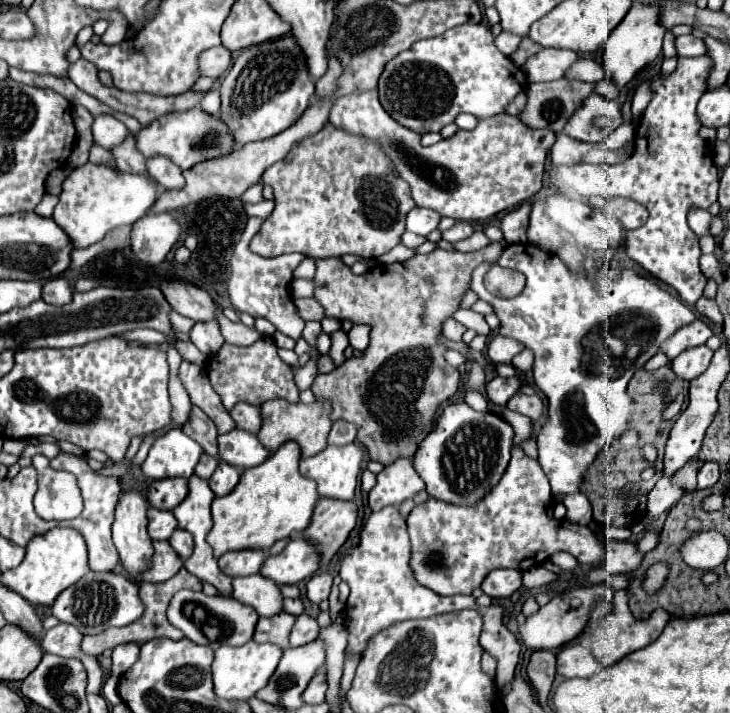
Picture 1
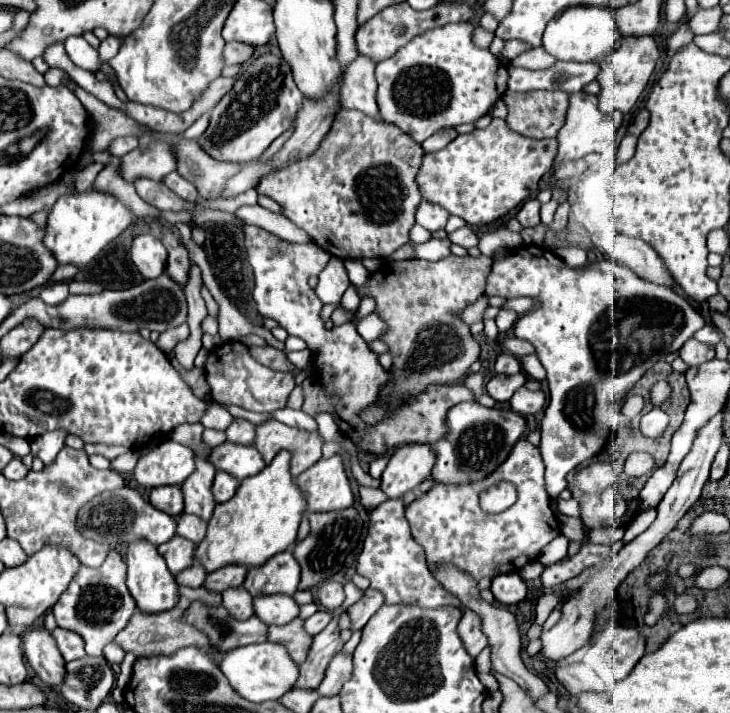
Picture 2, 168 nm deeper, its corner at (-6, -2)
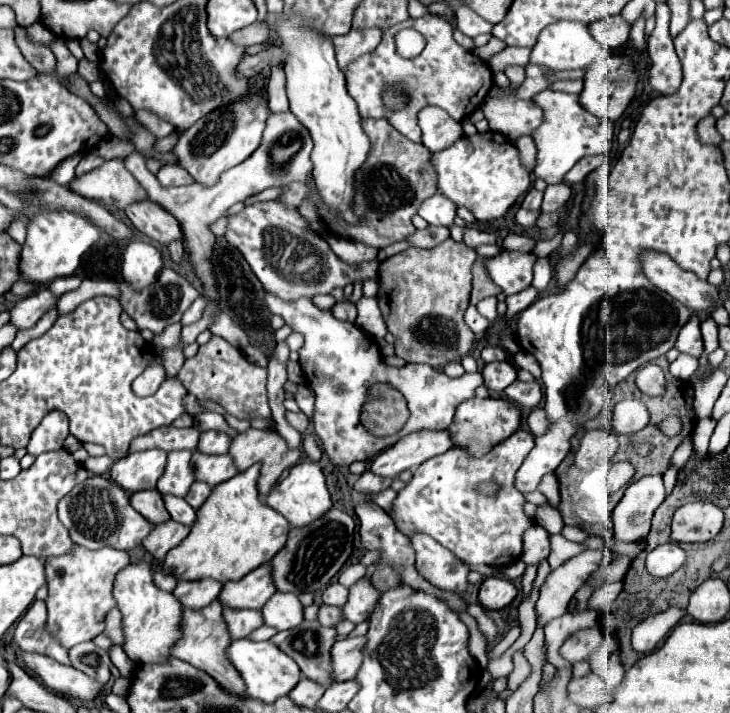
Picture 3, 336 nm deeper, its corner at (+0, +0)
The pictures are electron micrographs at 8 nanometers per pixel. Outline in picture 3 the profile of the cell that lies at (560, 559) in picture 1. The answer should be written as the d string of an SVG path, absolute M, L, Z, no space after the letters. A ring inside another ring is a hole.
M535 525L527 535L525 535L525 541L523 541L523 561L527 565L539 565L541 561L549 559L549 553L551 553L551 541L549 541L549 533Z

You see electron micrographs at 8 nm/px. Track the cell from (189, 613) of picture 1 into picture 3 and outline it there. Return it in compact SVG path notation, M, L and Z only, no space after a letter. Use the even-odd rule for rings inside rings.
M261 625L261 627L257 627L253 633L249 633L249 639L253 639L253 641L267 641L267 639L271 639L275 633L277 633L277 629L267 627L267 625Z

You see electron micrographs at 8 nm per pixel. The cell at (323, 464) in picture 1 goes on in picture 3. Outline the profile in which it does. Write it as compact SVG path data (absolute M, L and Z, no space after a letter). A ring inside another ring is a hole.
M301 461L297 463L289 475L277 485L273 487L271 495L265 499L265 503L269 503L269 507L277 509L291 525L295 527L301 527L301 525L309 525L313 523L315 519L319 519L323 513L327 513L331 507L333 507L333 501L331 501L331 493L327 489L327 481L325 481L325 475L323 475L323 469L321 469L321 463L315 463L315 461Z

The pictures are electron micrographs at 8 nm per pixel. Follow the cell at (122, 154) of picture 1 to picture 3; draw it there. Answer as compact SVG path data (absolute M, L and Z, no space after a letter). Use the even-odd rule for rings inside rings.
M281 201L255 203L237 215L227 215L227 241L243 253L263 287L277 293L277 297L327 295L331 289L345 287L355 279L375 279L379 269L377 259L361 263L359 267L349 267L339 261L327 241L307 227L299 211Z

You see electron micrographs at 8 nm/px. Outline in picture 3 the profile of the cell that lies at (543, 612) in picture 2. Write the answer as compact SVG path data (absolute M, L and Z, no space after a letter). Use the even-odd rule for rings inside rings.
M521 627L511 629L511 631L509 631L509 633L507 633L507 635L505 635L505 637L503 637L503 639L501 639L493 649L491 649L491 655L493 655L493 657L503 655L503 653L505 653L505 651L507 651L507 649L509 649L517 639L519 639L519 635L521 635Z

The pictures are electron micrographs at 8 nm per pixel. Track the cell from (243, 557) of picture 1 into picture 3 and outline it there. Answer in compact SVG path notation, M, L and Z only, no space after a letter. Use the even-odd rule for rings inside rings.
M199 579L199 581L181 581L173 595L181 601L185 609L203 609L213 599L219 597L223 589L221 581L215 579Z

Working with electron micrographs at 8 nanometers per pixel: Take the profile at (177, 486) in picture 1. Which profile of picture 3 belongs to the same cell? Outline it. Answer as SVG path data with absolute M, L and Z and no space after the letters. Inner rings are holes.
M147 489L147 491L133 493L131 495L131 505L153 523L165 523L165 521L171 519L167 509L165 509L163 495L157 489Z

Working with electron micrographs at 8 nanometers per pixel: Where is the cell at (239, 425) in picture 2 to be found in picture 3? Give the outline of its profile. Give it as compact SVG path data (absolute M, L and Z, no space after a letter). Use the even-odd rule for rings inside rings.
M205 431L201 435L201 445L197 447L197 451L203 451L203 453L229 453L231 441L233 439L223 431Z

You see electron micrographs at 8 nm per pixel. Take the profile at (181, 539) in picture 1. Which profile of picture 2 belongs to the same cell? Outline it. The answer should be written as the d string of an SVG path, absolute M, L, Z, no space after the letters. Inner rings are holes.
M181 513L177 517L177 533L183 535L185 539L191 539L193 543L201 543L205 533L207 533L207 523L203 523L197 515L187 515L187 513Z

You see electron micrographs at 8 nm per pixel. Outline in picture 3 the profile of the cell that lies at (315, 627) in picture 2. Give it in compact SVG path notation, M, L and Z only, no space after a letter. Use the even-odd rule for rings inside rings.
M321 605L319 615L317 615L317 621L319 621L323 627L333 627L333 625L339 621L339 615L341 615L341 609L339 609L339 607Z

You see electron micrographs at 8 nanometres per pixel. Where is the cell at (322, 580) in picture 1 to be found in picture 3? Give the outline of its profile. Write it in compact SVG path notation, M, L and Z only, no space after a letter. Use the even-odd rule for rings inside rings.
M329 583L327 585L327 589L323 591L323 603L325 605L343 605L345 601L347 601L347 589L343 587L343 585L339 585L339 583Z

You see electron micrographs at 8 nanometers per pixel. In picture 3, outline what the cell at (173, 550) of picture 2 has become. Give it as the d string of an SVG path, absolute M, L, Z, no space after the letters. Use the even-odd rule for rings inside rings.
M177 521L159 523L159 525L155 525L153 533L143 541L143 547L147 549L147 553L151 557L155 557L157 561L163 563L167 551L177 547L187 535L189 535L189 527L177 525Z

